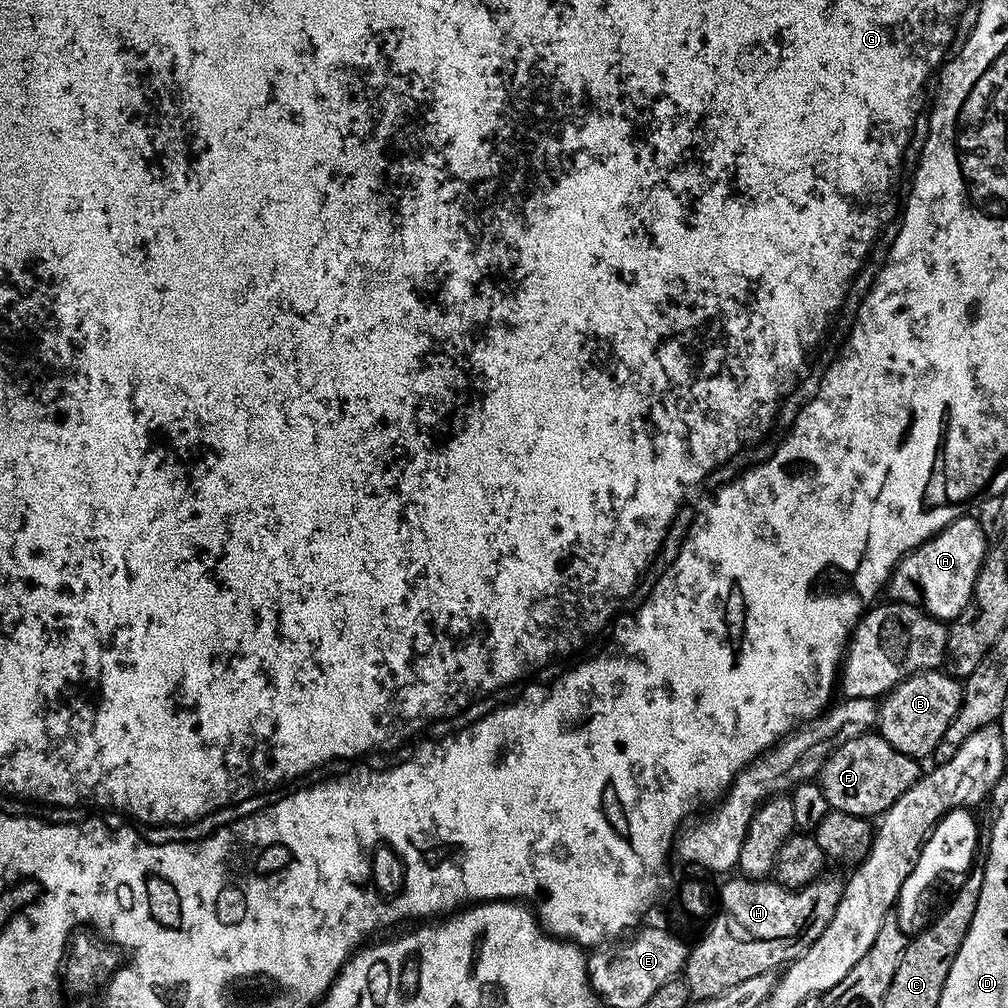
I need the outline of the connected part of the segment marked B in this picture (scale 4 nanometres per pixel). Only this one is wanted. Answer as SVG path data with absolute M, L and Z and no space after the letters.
M944 670L918 672L886 694L877 709L877 729L896 750L916 759L931 757L960 712L964 685Z

